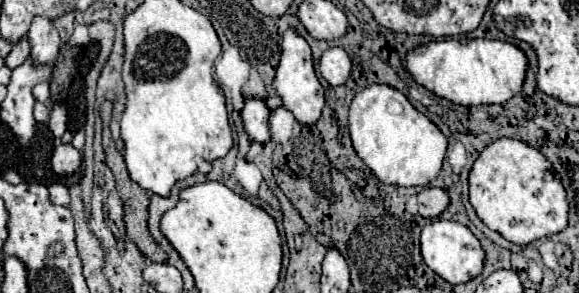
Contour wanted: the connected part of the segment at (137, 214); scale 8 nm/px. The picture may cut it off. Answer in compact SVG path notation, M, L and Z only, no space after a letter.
M104 101L100 105L100 117L102 117L102 147L104 147L104 153L106 153L106 165L110 167L110 171L114 173L116 177L116 191L120 195L120 199L124 201L124 223L126 223L126 235L128 239L140 249L140 253L144 257L148 257L150 261L154 263L166 263L166 253L154 243L154 239L150 237L148 233L148 193L140 187L140 185L134 185L134 181L130 181L130 175L128 175L128 169L126 169L126 163L124 163L124 157L118 153L112 137L110 137L110 129L108 129L108 123L110 123L110 115L112 115L112 103L110 101Z

